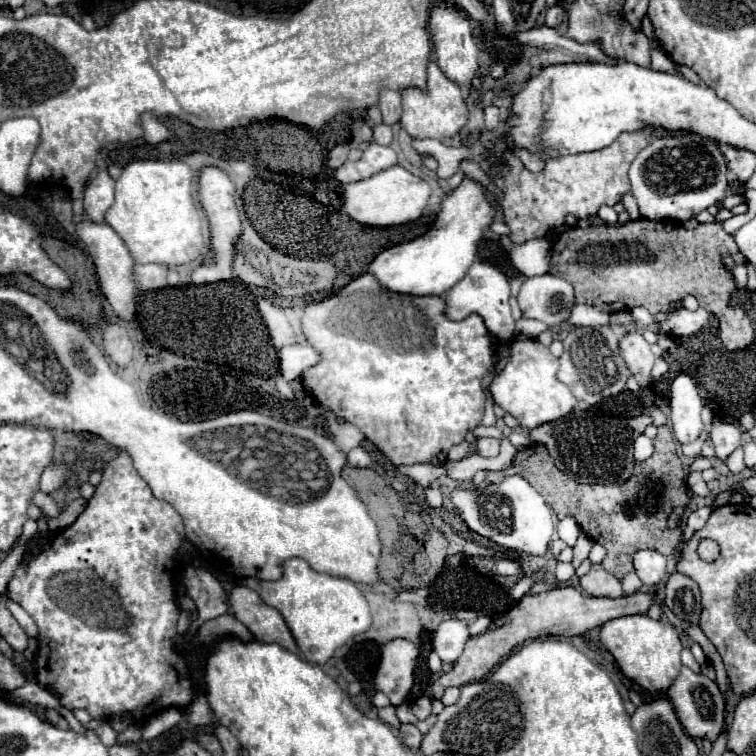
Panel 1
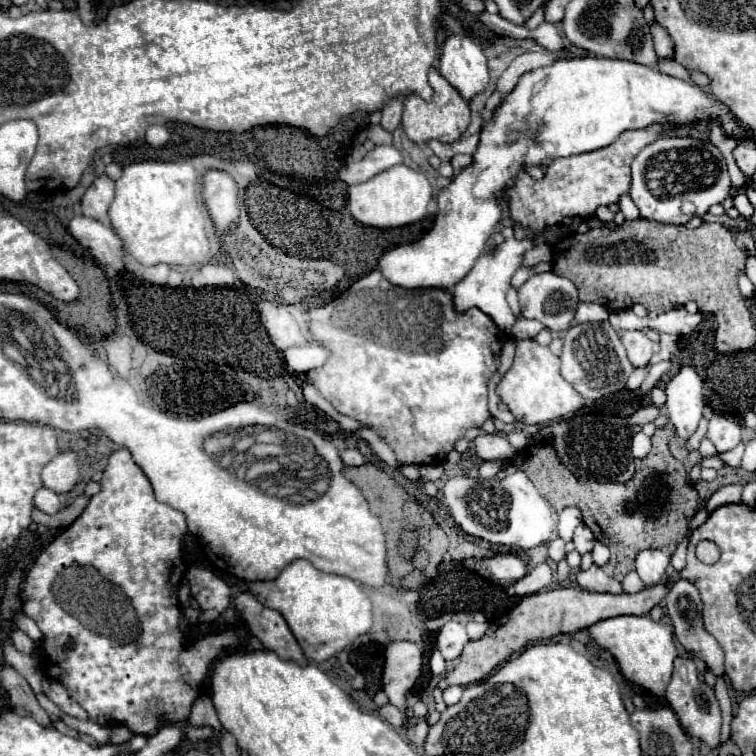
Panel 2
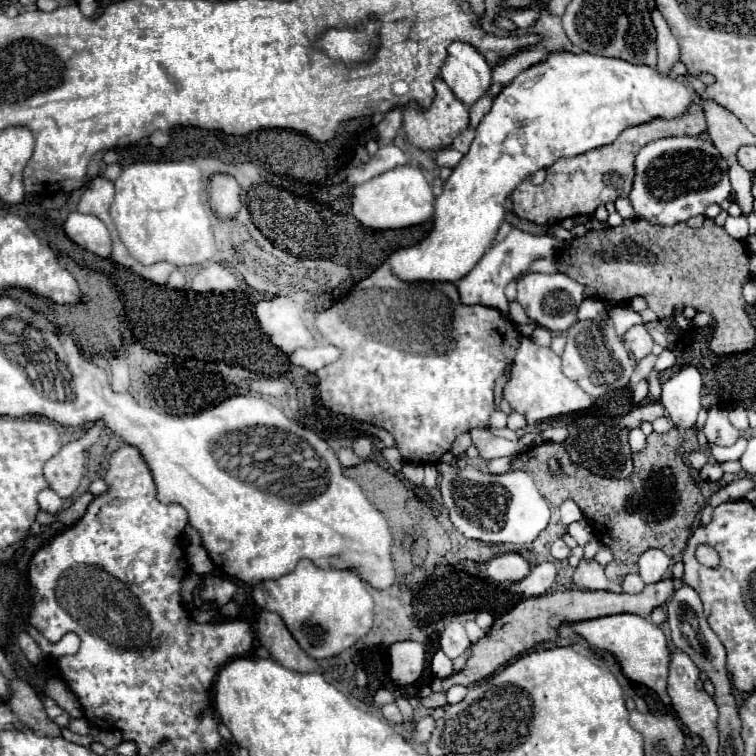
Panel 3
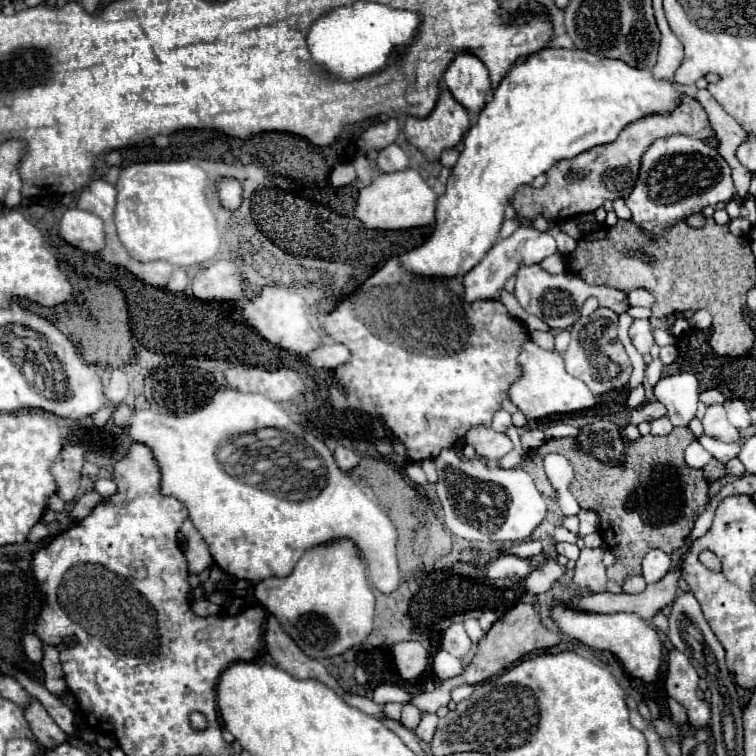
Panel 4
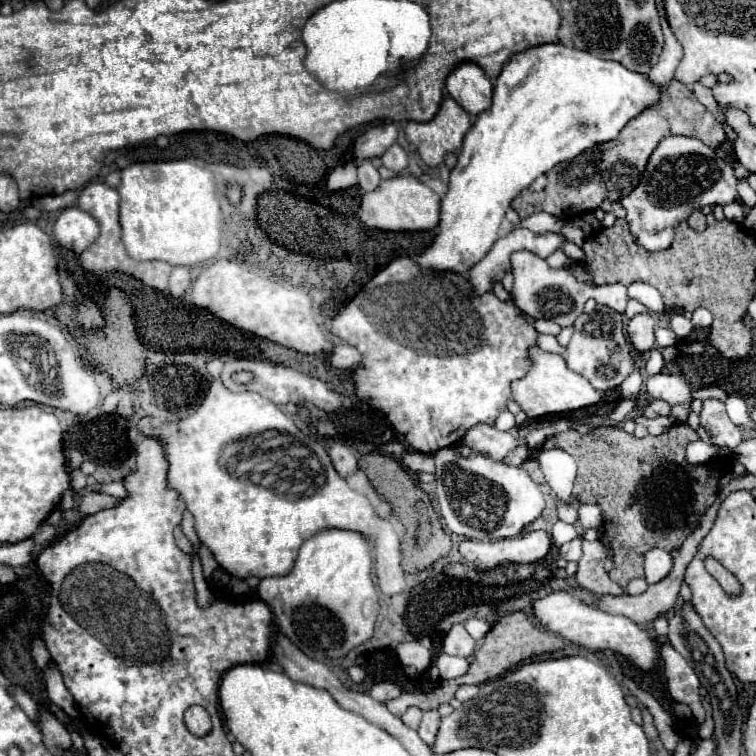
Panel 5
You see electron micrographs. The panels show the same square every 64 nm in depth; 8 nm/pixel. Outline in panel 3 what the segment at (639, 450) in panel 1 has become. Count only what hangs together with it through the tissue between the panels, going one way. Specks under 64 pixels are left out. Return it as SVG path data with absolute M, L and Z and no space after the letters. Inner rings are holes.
M640 428L630 430L630 432L628 432L628 444L630 444L630 448L632 448L634 452L642 450L642 448L646 446L646 436L644 436L644 432L642 432Z

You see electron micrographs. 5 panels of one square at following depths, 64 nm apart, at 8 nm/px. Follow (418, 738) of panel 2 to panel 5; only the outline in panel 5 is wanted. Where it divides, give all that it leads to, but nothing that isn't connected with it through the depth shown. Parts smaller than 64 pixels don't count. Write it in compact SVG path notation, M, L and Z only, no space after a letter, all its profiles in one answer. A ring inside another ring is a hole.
M426 710L424 718L422 718L422 724L418 728L418 736L426 744L432 746L434 738L436 738L436 732L438 732L438 726L440 726L440 714L438 714L438 710Z

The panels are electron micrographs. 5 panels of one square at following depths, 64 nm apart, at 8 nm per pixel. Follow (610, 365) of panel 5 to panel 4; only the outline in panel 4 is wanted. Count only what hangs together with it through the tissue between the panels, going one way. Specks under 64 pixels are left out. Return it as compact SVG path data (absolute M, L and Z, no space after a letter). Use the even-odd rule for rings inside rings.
M598 308L590 316L578 318L578 322L572 326L570 332L572 332L572 342L568 350L562 354L568 374L584 380L596 396L614 388L622 388L628 382L632 374L632 364L622 342L618 340L618 314L616 312L608 308Z

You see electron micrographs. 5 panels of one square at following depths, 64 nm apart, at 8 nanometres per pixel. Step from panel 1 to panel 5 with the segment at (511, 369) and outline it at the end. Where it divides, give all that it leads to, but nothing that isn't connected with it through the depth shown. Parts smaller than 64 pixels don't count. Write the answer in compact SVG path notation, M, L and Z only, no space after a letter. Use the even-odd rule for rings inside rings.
M536 346L530 348L530 356L532 356L532 368L528 370L528 374L512 382L512 396L528 414L528 418L572 412L572 410L600 402L600 392L584 376L572 372L562 356L544 352Z

